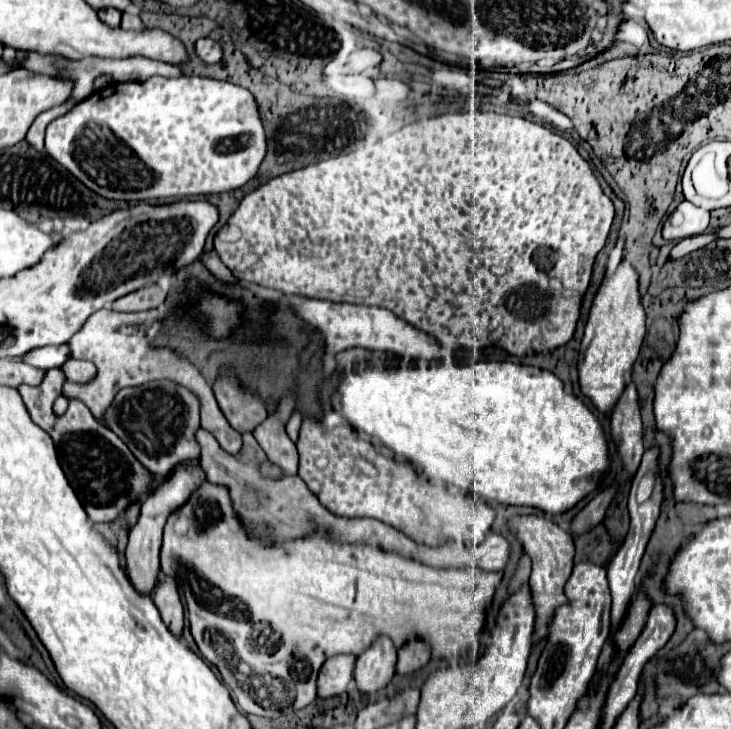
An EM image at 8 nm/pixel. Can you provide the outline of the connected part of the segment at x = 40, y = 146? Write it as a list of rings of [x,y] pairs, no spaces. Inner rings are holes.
[[[58,105],[58,107],[52,107],[52,109],[44,111],[44,113],[40,113],[40,115],[36,117],[36,121],[32,123],[32,127],[30,127],[28,135],[26,135],[26,141],[28,141],[34,149],[44,151],[44,131],[46,131],[48,123],[54,121],[56,117],[64,115],[64,113],[66,113],[66,107],[60,107],[60,105]]]

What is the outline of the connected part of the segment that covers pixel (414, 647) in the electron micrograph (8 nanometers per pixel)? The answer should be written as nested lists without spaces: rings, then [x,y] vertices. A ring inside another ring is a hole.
[[[412,639],[398,649],[398,673],[412,673],[424,667],[430,659],[430,645],[424,639]]]

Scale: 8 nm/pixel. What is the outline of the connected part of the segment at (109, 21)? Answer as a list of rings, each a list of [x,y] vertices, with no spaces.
[[[102,9],[102,11],[98,11],[98,17],[100,17],[100,21],[104,21],[106,25],[120,27],[120,17],[122,17],[122,13],[116,11],[116,9]]]

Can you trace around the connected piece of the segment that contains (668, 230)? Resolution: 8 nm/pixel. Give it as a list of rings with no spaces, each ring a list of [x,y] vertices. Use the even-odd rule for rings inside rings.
[[[682,201],[672,215],[662,225],[662,237],[668,241],[680,241],[692,235],[700,235],[708,227],[710,213],[706,209],[700,209],[688,201]]]

